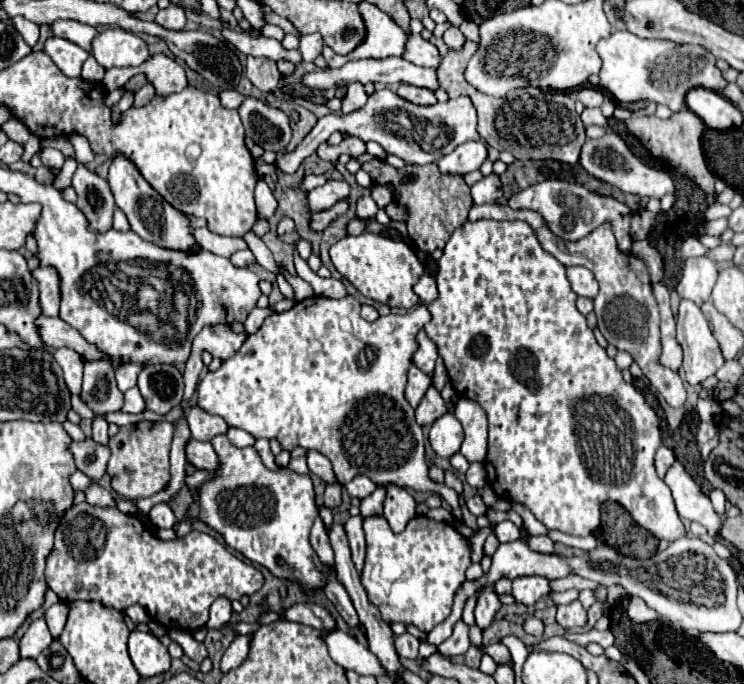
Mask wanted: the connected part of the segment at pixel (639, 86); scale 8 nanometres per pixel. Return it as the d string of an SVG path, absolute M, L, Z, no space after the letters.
M614 31L610 37L598 41L596 51L602 59L600 67L600 87L610 91L620 103L634 101L654 101L668 105L674 113L684 109L684 97L692 87L706 87L718 91L726 85L720 69L716 69L714 55L708 55L702 47L676 45L658 39L636 39L636 35L628 31Z

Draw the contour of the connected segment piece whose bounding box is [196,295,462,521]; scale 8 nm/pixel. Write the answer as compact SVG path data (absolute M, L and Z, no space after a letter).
M346 295L342 299L328 299L328 297L310 297L310 299L304 299L300 303L296 303L290 311L284 311L284 313L272 313L264 319L262 327L254 333L254 335L248 335L248 339L242 343L240 351L228 359L230 362L230 373L225 379L220 380L216 384L206 384L200 380L198 383L198 401L196 405L200 409L204 409L206 413L210 415L220 415L228 427L238 427L238 429L244 429L248 431L252 437L260 439L276 439L282 449L286 451L292 451L294 447L304 447L304 449L312 449L312 451L318 451L322 453L324 457L330 459L334 471L336 471L336 479L346 485L350 483L356 475L366 475L370 477L376 485L398 485L398 487L406 487L406 489L414 489L414 491L434 491L434 493L440 493L442 499L446 499L452 507L452 515L462 521L462 511L460 511L460 505L458 505L458 495L456 491L448 489L446 485L436 485L428 479L428 465L426 465L426 457L424 457L424 435L422 435L422 427L416 423L414 419L414 409L410 407L410 403L404 399L404 387L406 387L406 373L408 373L408 367L412 363L412 355L416 353L418 349L418 341L416 341L416 335L418 331L432 319L428 307L424 303L420 303L420 307L416 307L414 311L406 313L406 315L398 315L398 313L390 313L390 315L384 315L384 317L378 317L374 323L368 323L360 317L360 307L358 307L358 301L352 297L352 295Z

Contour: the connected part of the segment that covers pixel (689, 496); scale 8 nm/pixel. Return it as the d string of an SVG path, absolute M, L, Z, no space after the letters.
M676 461L670 467L670 471L664 477L664 483L672 491L678 515L682 519L686 519L686 521L696 521L696 523L704 525L708 529L710 537L718 539L726 515L720 515L720 513L714 511L710 499L702 493L702 489L686 473L686 469L682 467L682 463Z

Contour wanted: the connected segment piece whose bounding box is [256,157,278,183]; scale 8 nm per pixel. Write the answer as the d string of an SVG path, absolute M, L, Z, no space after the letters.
M258 157L258 159L256 159L256 171L258 171L260 175L268 175L268 177L272 177L272 181L278 183L278 173L276 173L276 169L274 169L272 163L264 163L264 161Z

